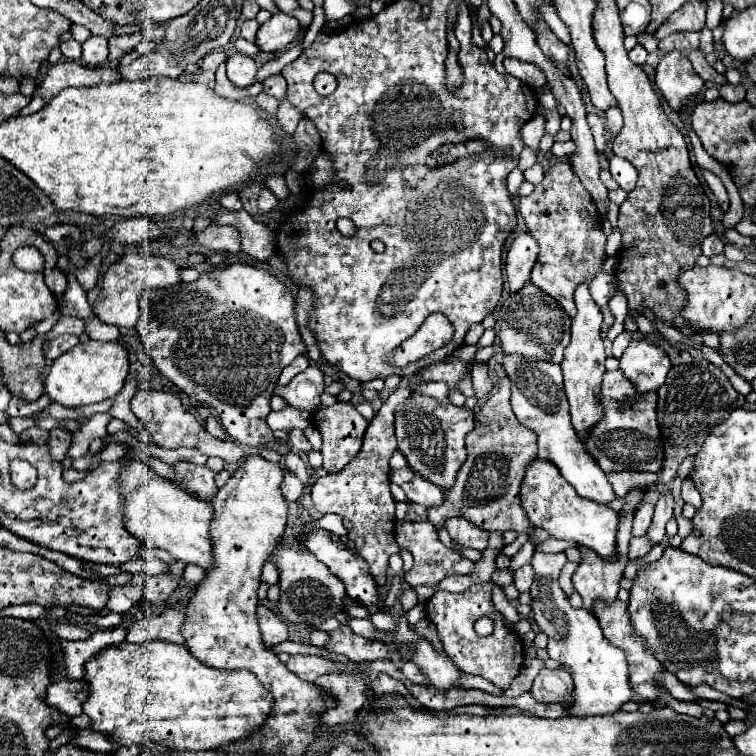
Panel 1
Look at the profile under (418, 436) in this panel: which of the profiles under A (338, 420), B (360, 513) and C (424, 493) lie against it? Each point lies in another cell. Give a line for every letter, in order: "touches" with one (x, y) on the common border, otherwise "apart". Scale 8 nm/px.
A: apart
B: touches (394, 421)
C: touches (428, 480)

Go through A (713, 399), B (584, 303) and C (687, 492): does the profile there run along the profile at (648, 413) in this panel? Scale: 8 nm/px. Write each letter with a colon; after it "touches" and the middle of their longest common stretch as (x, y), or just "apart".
A: touches (660, 431)
B: touches (600, 403)
C: apart

